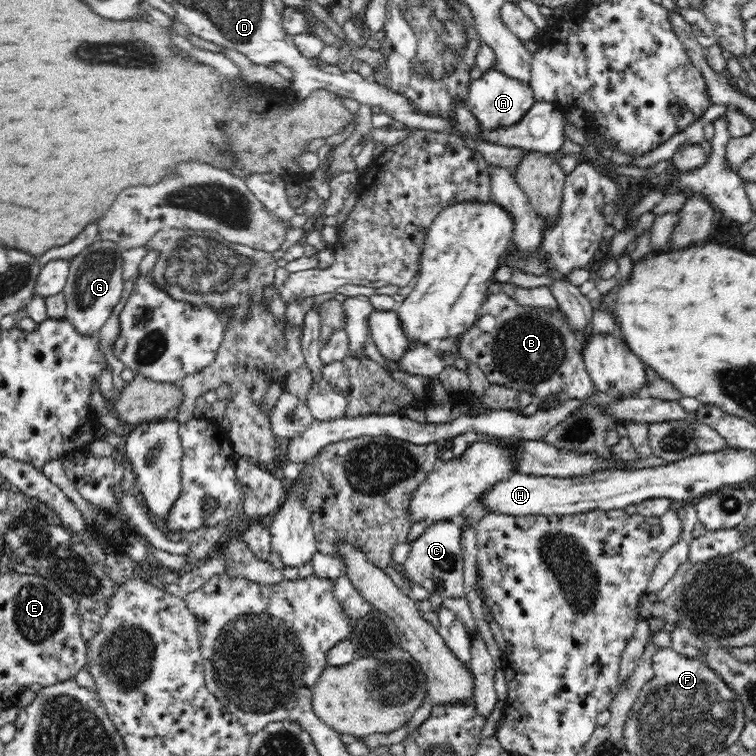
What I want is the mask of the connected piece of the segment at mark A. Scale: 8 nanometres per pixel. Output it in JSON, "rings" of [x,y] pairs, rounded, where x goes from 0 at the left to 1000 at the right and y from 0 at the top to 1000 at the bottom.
{"rings":[[[653,85],[632,104],[623,106],[614,136],[634,164],[647,171],[685,161],[706,134],[706,120],[700,110],[668,99]]]}

